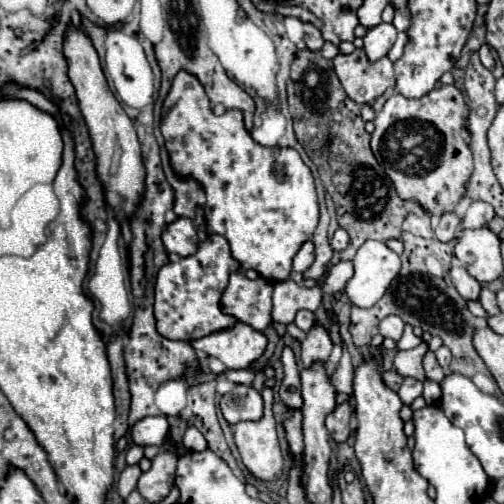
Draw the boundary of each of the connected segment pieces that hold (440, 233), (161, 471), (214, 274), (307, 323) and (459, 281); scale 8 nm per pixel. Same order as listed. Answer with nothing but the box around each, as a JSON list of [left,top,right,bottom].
[[434,212,462,242],[138,442,178,502],[154,234,240,338],[294,310,314,332],[450,266,480,300]]

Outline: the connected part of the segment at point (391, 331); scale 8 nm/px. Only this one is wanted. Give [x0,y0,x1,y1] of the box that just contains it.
[380,316,404,340]

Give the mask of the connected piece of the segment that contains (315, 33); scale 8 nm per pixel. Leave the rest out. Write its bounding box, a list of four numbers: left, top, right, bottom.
[304,24,324,50]

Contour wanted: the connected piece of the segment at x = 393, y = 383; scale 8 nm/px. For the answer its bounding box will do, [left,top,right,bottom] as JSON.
[382,370,404,392]

